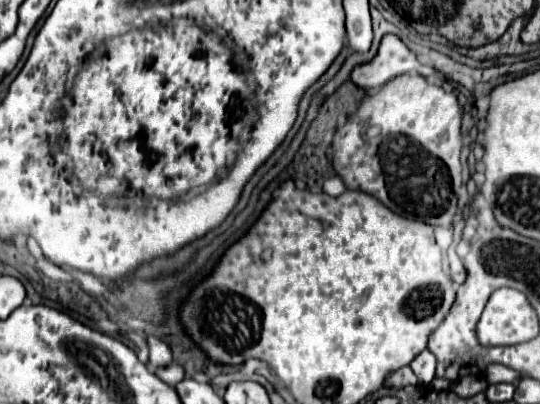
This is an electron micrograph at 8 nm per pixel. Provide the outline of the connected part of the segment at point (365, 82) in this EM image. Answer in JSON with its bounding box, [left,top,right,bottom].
[352,35,422,89]

